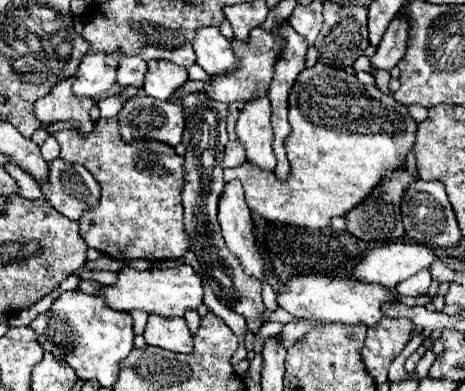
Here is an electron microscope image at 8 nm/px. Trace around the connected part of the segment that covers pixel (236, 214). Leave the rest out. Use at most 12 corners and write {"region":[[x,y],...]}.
{"region":[[239,180],[223,186],[217,206],[227,248],[247,274],[263,280],[251,212]]}

